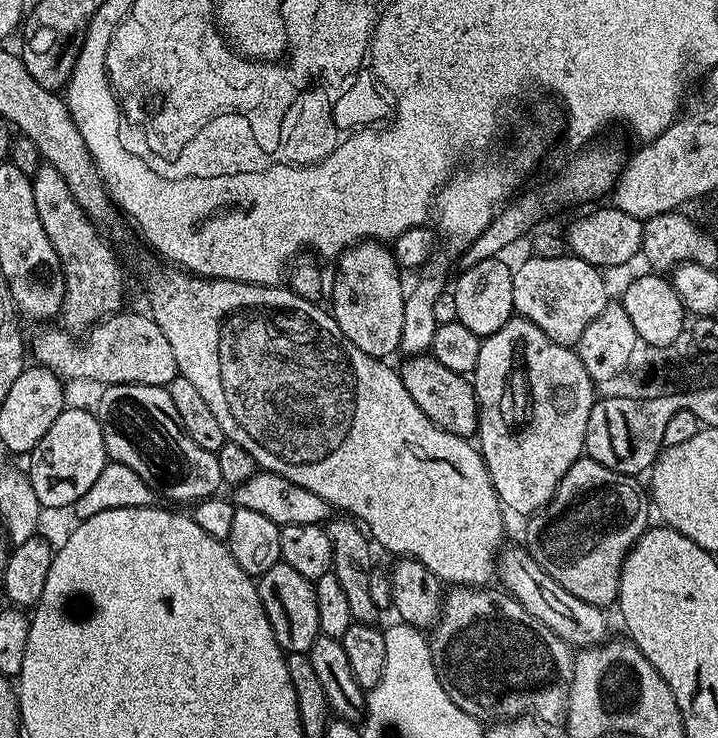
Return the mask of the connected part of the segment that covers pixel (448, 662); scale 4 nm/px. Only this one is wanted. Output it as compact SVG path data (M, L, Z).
M484 586L447 589L442 615L431 629L428 641L442 690L450 694L454 706L481 722L515 720L517 716L536 714L532 712L548 712L552 707L563 709L572 678L573 649L554 630L530 615L511 594L488 591L492 590Z

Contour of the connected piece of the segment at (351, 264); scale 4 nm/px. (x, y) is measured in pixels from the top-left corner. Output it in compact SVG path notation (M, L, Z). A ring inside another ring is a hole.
M362 240L340 253L338 263L340 280L330 284L330 311L338 322L338 330L342 330L342 334L362 350L362 354L388 358L400 346L406 295L406 284L400 281L402 269L396 262L395 251L379 240Z

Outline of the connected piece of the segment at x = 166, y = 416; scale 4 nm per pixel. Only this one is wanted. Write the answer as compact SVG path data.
M110 384L103 389L100 401L94 405L96 420L102 426L102 438L108 451L109 461L130 466L146 486L156 491L157 497L168 500L204 500L221 491L224 479L218 471L218 458L210 450L202 450L190 434L176 419L174 398L170 398L167 387L146 386L145 384Z

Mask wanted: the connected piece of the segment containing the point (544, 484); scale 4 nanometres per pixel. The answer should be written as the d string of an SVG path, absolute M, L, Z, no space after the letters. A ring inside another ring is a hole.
M513 315L502 330L481 339L478 366L470 373L470 379L476 389L476 405L480 407L478 447L496 496L509 513L517 512L521 518L527 518L552 499L566 470L584 452L592 405L598 399L597 393L592 393L593 380L575 347L546 338L534 322L518 315Z

